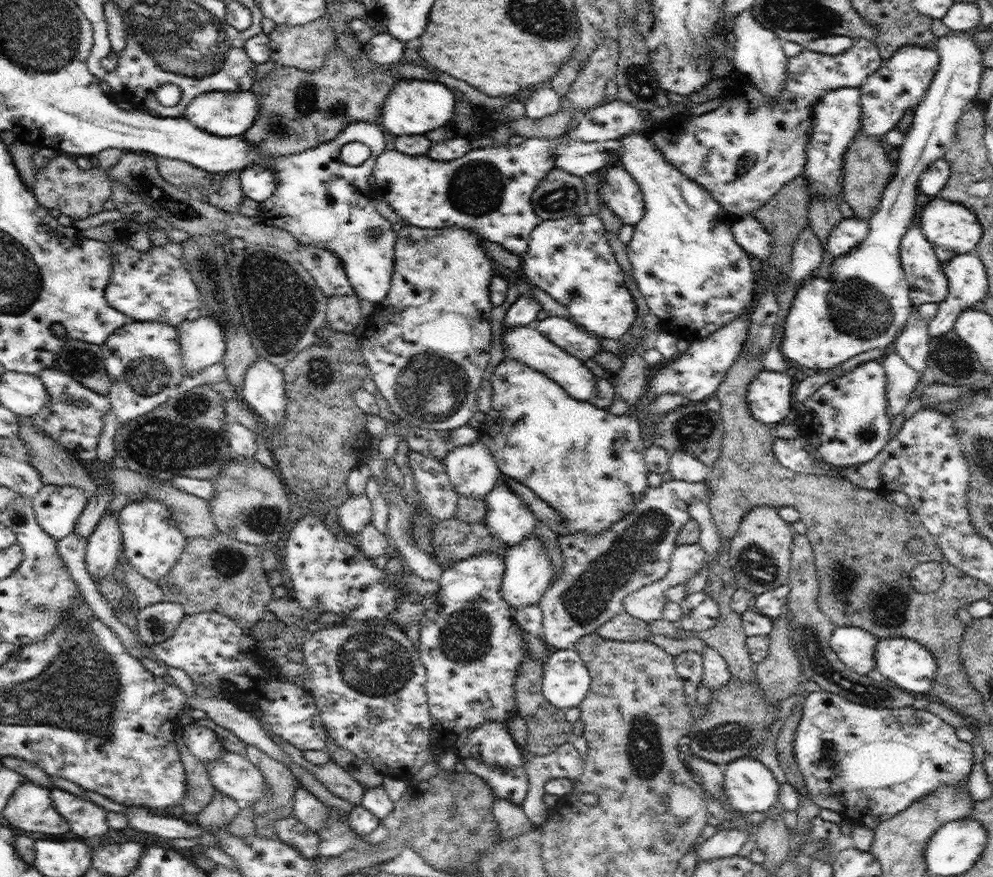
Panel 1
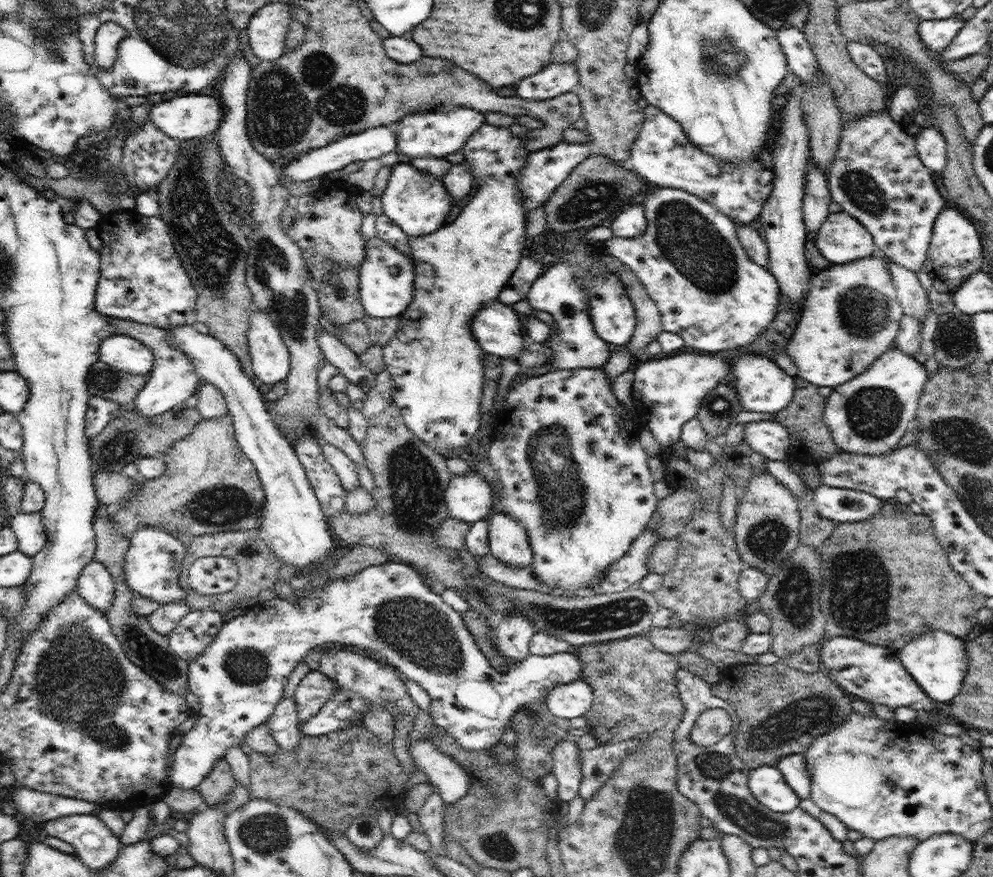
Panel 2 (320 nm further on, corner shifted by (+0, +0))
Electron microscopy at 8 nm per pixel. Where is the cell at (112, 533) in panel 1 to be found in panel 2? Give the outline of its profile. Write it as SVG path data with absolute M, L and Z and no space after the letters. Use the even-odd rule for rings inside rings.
M98 561L89 562L81 572L77 584L78 595L90 607L106 614L114 601L114 580L110 571Z

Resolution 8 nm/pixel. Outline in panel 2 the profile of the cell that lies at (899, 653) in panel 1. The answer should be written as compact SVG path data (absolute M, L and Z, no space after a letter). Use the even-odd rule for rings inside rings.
M942 630L924 631L904 649L898 650L904 669L922 687L922 690L936 702L947 703L962 690L963 680L968 669L968 656L964 638L948 634Z

